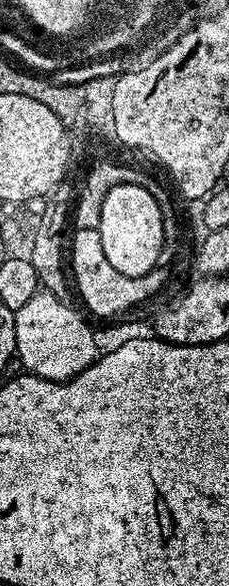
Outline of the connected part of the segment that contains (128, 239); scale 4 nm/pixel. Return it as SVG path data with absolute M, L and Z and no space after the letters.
M133 184L116 185L104 195L98 225L100 243L104 243L104 255L120 275L143 277L159 265L165 239L161 209L144 187Z

